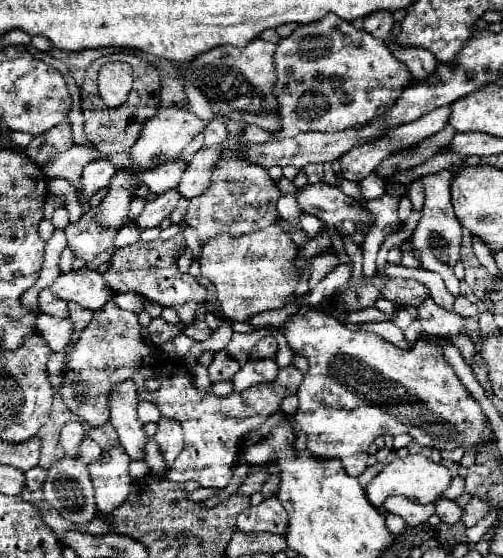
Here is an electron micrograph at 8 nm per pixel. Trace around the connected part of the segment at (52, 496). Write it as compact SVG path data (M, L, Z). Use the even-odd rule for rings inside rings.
M83 438L79 452L81 452L79 458L63 458L49 468L49 478L43 484L43 496L51 506L55 506L55 510L65 520L73 524L89 524L97 514L97 504L95 504L94 488L88 466L89 462L95 462L101 456L101 446L95 444L91 438ZM75 482L79 483L79 488L75 488Z

